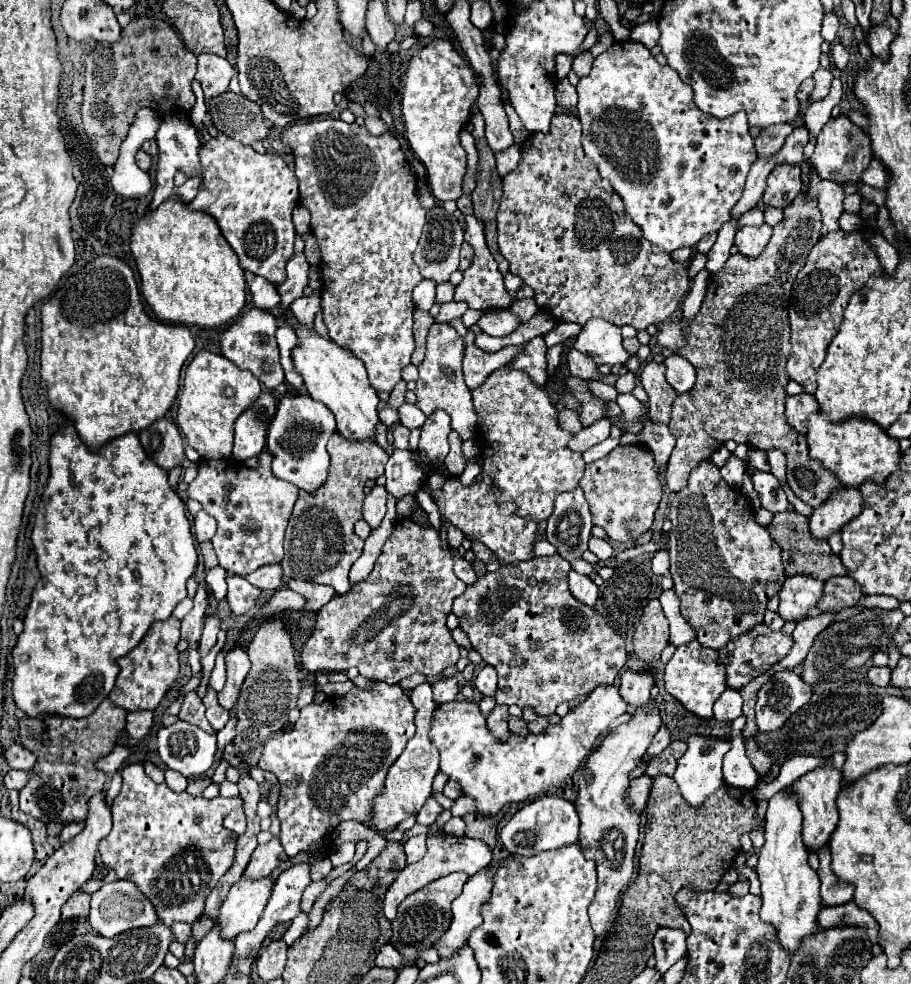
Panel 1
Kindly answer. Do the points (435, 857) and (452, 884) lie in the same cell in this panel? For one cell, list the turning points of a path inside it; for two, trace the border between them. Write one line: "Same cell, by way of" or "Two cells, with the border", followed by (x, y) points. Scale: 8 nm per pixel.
Two cells, with the border (391, 921), (394, 921), (396, 917), (398, 906), (410, 894), (424, 889), (424, 886), (427, 886), (430, 882), (454, 872), (465, 872), (469, 877)

